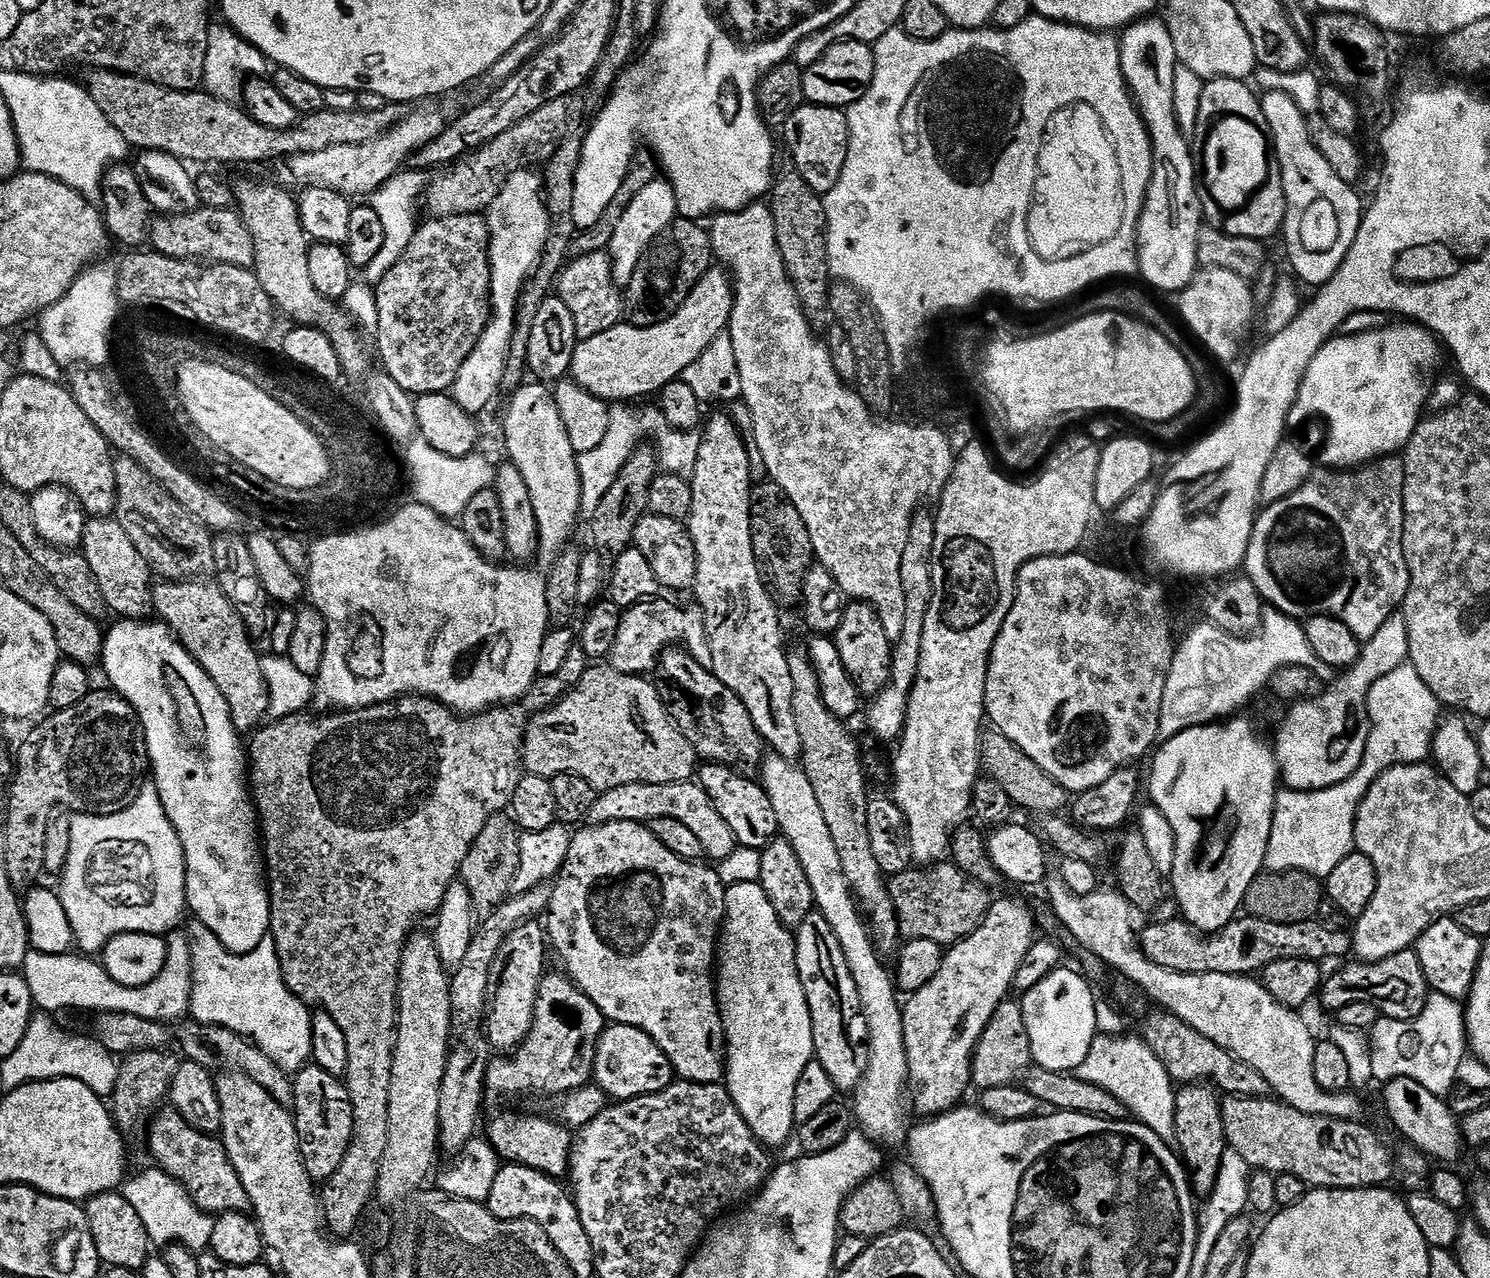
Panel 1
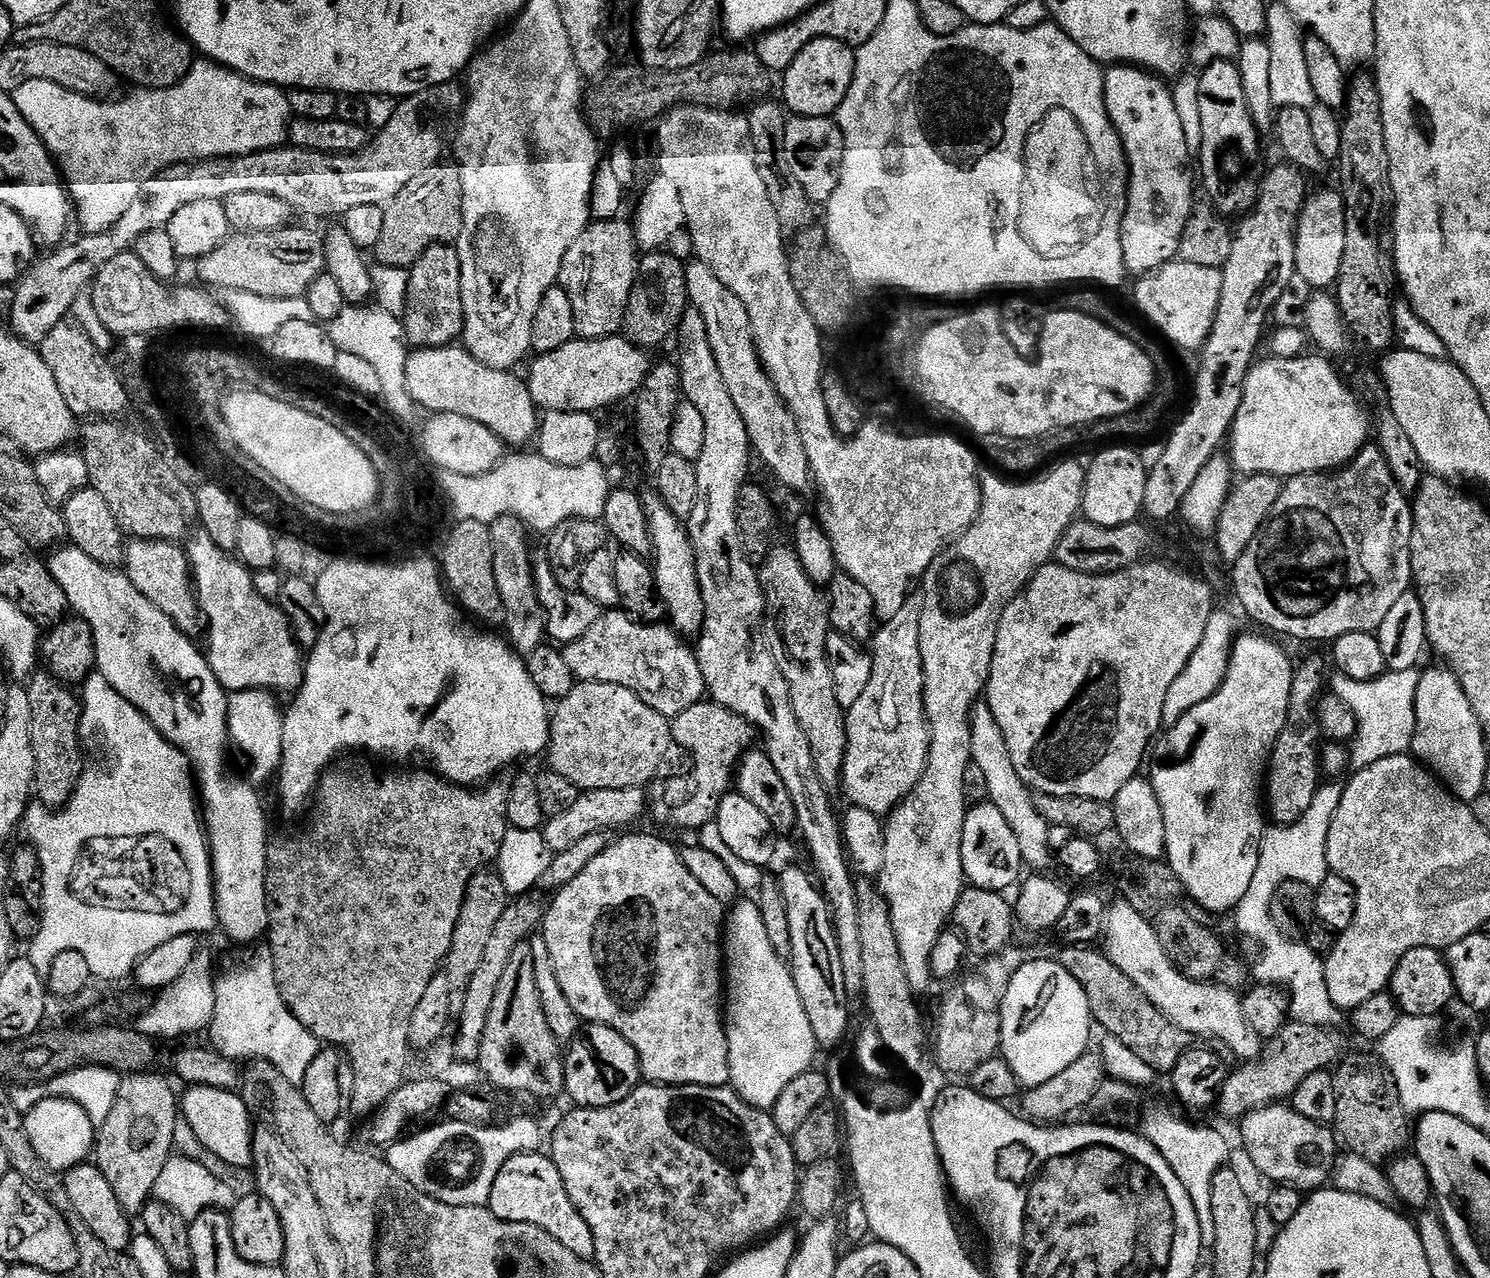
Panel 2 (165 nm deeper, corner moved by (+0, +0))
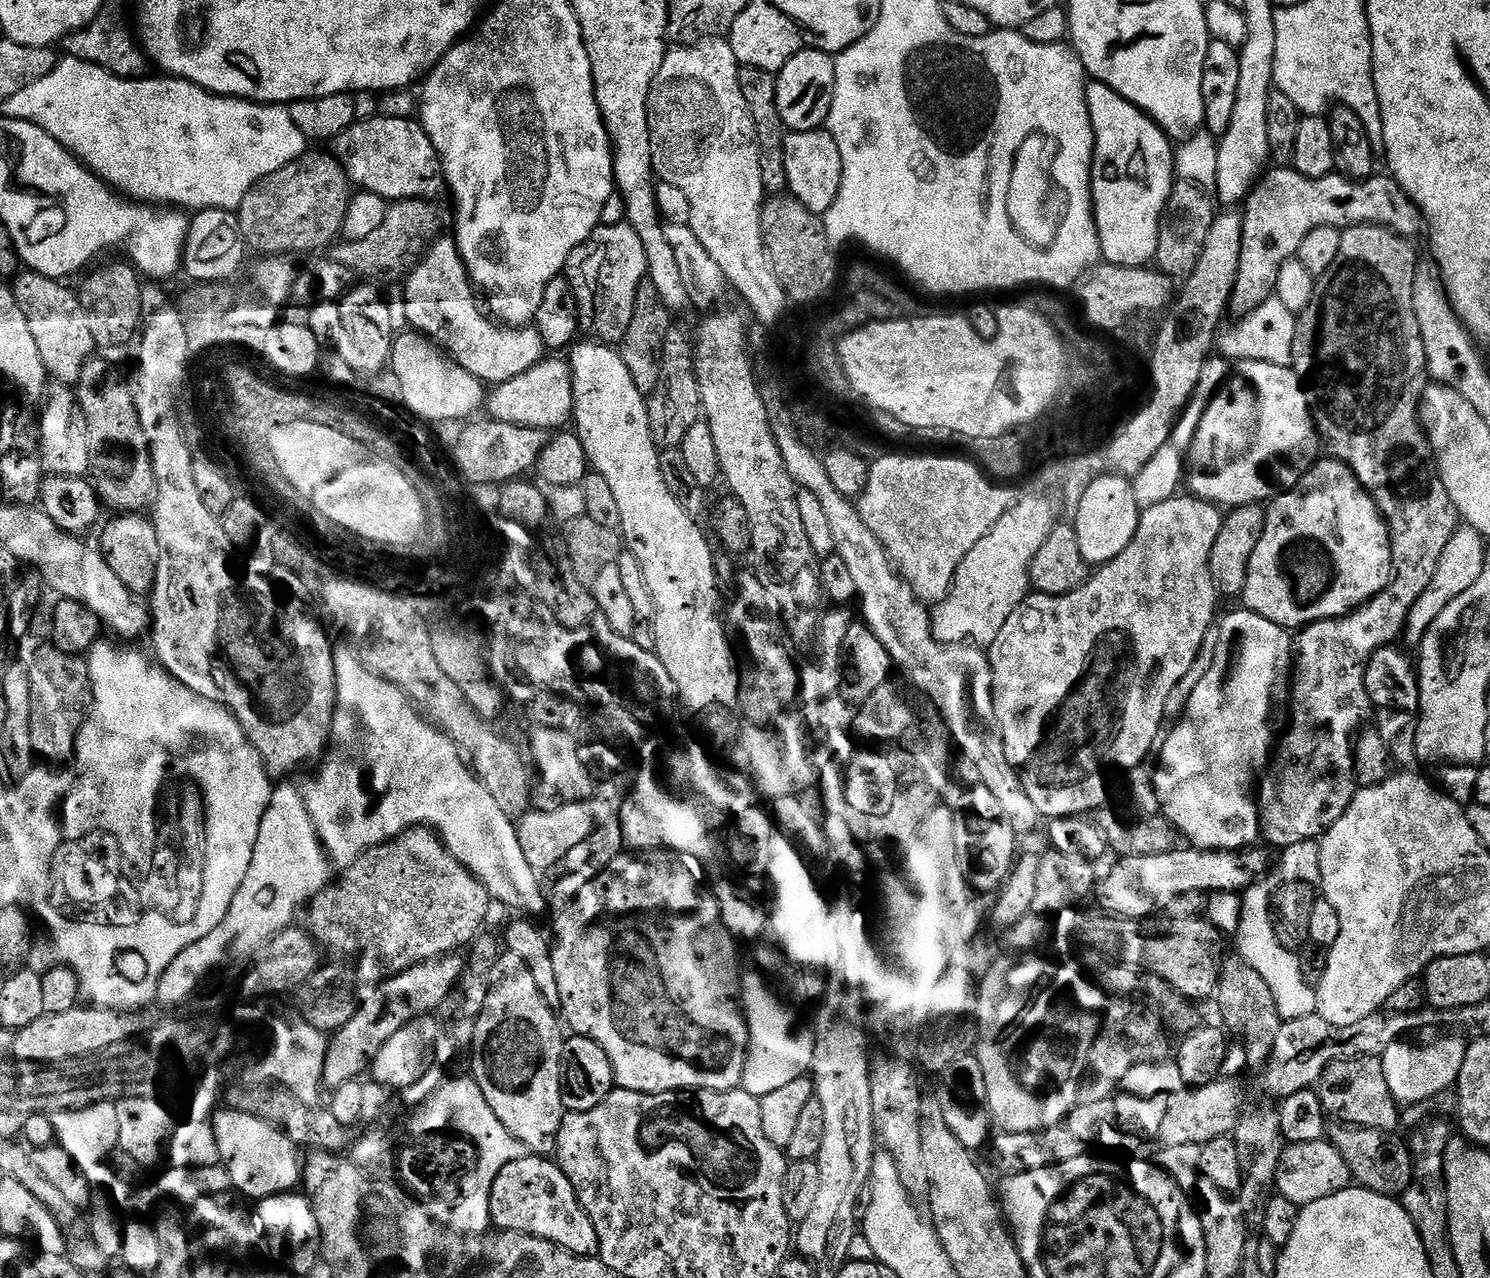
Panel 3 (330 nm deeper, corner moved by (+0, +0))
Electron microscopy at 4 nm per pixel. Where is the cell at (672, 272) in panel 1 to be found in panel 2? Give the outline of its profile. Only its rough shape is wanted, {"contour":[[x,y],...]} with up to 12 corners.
{"contour":[[668,250],[640,256],[623,335],[653,350],[689,307],[686,264]]}

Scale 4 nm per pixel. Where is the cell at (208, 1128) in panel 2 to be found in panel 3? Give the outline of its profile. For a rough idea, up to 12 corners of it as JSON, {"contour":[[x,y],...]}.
{"contour":[[221,1107],[211,1126],[232,1188],[293,1191],[302,1152],[275,1124]]}

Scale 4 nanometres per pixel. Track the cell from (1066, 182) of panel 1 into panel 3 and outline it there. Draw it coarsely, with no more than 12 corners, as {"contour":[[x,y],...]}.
{"contour":[[1043,133],[1019,147],[1007,213],[1022,240],[1047,248],[1052,152]]}

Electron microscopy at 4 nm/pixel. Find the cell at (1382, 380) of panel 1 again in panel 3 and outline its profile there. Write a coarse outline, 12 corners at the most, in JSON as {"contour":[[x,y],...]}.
{"contour":[[1241,360],[1200,412],[1186,488],[1268,502],[1317,459],[1286,364]]}

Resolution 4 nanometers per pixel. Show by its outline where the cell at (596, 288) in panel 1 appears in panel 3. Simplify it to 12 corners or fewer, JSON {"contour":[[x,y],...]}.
{"contour":[[626,222],[570,254],[580,332],[619,345],[648,275]]}

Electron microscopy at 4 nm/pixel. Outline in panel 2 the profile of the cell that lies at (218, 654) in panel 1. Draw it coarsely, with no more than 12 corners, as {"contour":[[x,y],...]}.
{"contour":[[133,539],[123,571],[185,634],[201,627],[187,551]]}

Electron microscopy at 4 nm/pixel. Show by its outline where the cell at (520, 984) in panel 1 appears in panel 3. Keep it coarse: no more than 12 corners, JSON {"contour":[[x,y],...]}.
{"contour":[[505,951],[470,1075],[500,1127],[548,1158],[566,1032]]}

